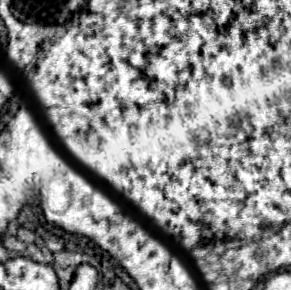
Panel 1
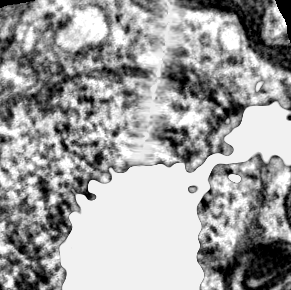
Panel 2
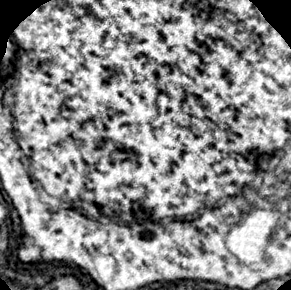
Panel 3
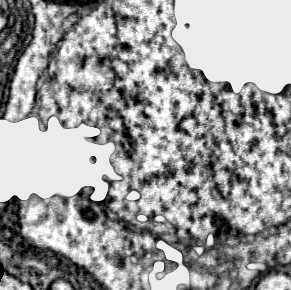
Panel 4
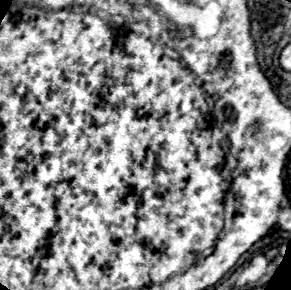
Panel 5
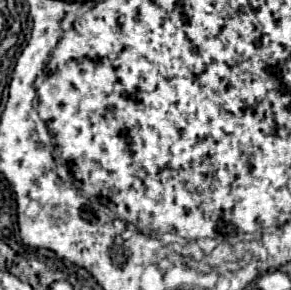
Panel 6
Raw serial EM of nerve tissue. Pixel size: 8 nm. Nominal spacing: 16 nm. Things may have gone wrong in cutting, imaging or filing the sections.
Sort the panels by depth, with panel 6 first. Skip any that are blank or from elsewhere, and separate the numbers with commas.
6, 5, 4, 3, 2, 1

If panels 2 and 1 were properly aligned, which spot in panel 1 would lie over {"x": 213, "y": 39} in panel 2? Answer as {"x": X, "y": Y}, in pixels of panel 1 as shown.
{"x": 77, "y": 200}

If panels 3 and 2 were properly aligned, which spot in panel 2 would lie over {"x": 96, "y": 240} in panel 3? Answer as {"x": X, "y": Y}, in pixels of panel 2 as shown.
{"x": 229, "y": 67}

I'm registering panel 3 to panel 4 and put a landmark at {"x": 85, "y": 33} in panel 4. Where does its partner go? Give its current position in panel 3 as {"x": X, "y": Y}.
{"x": 27, "y": 99}

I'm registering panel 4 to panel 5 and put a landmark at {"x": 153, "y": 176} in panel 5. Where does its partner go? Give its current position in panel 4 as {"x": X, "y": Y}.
{"x": 124, "y": 122}

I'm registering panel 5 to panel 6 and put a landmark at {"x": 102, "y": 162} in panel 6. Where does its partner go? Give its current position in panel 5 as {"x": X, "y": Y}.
{"x": 192, "y": 152}

